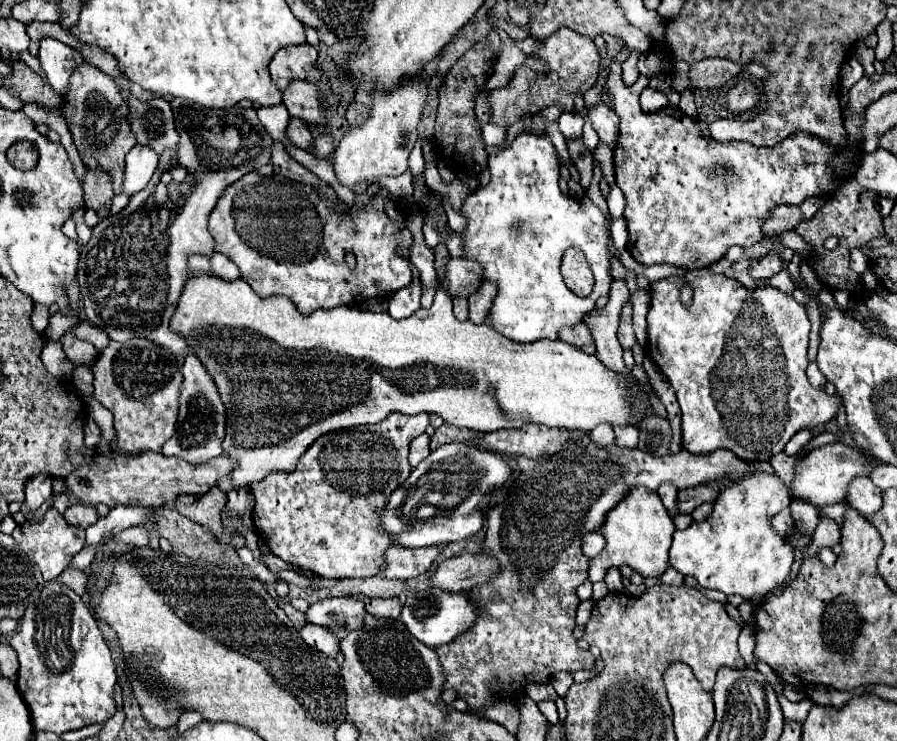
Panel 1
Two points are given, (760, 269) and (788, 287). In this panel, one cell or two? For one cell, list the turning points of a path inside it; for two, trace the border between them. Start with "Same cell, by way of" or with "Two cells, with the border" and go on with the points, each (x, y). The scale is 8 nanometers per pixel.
Two cells, with the border (763, 282), (765, 280), (770, 279), (772, 275), (776, 275), (776, 273), (780, 273), (780, 271), (783, 271), (786, 268)

